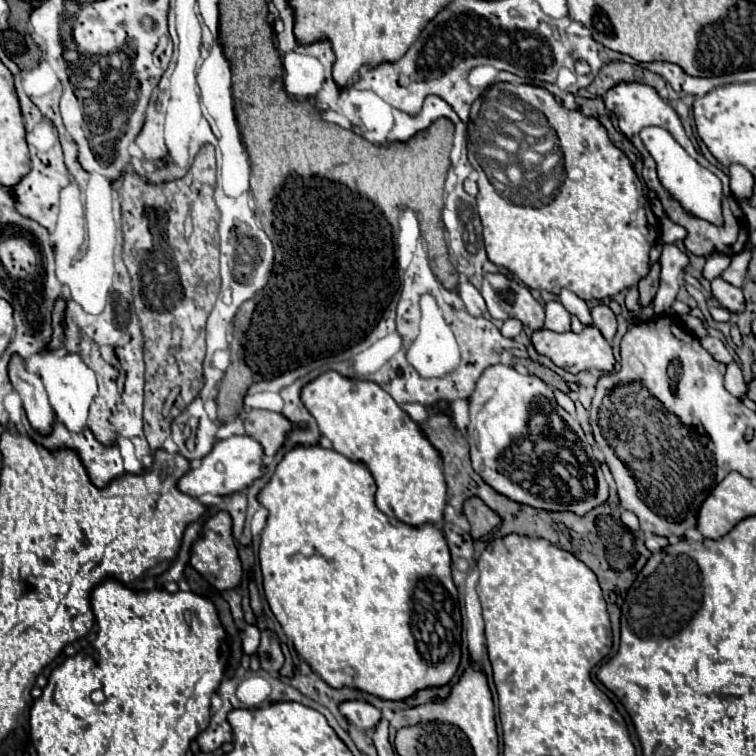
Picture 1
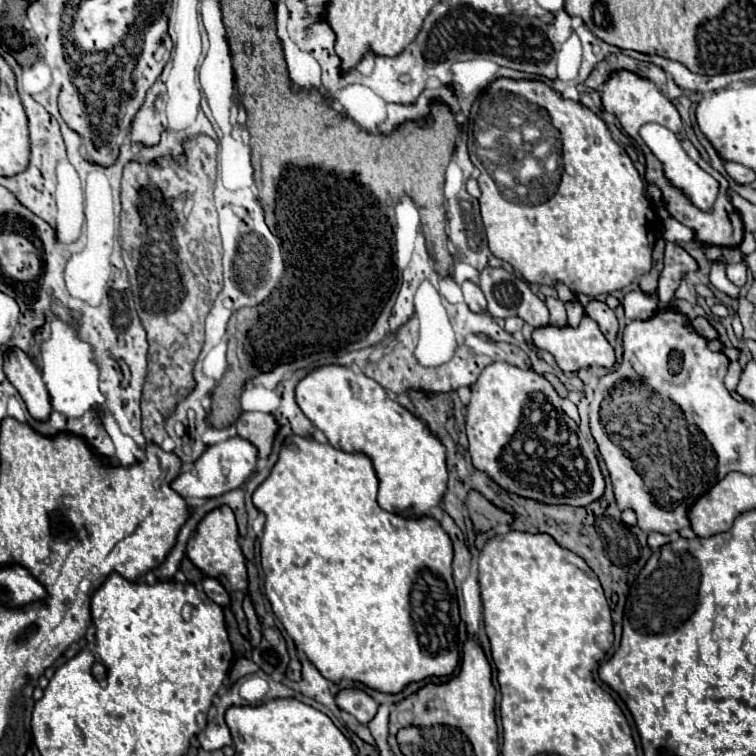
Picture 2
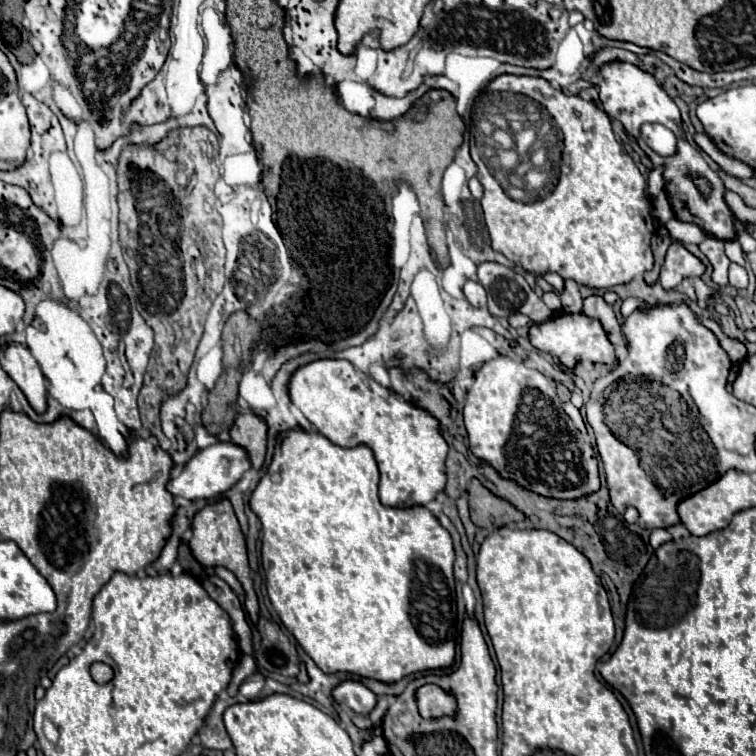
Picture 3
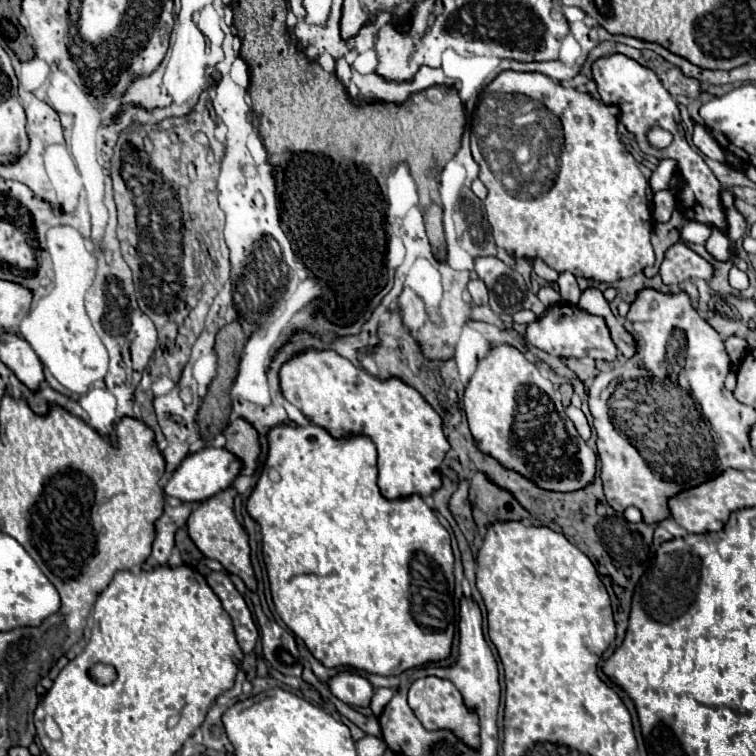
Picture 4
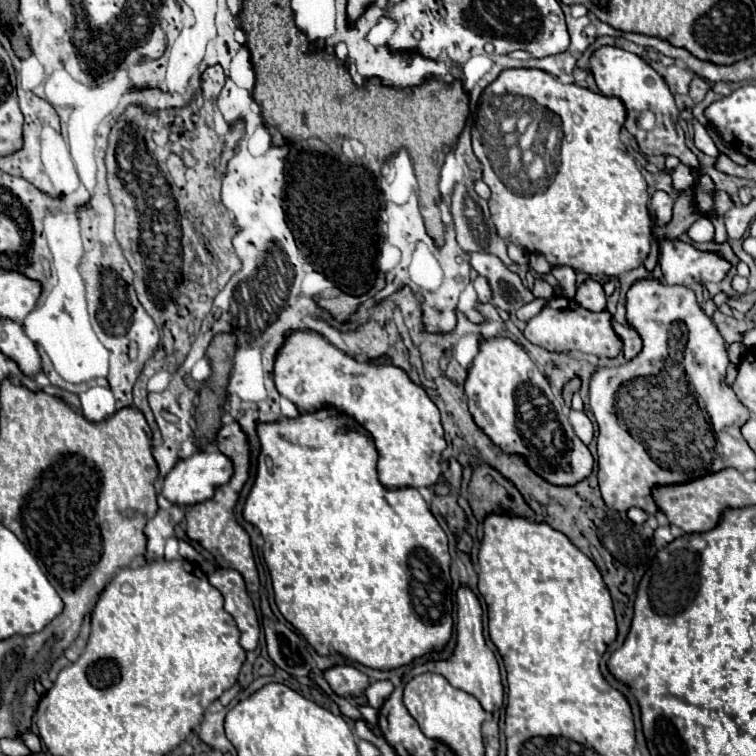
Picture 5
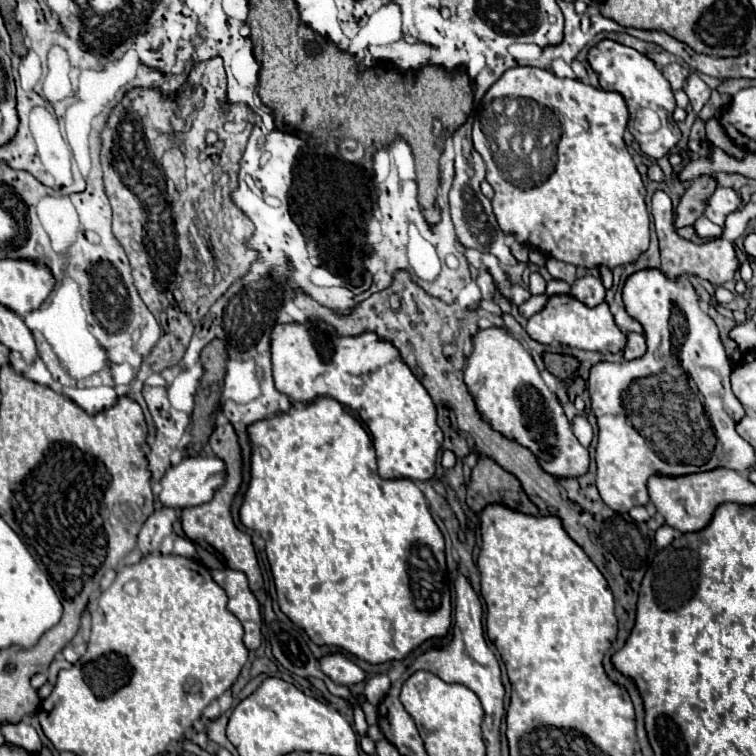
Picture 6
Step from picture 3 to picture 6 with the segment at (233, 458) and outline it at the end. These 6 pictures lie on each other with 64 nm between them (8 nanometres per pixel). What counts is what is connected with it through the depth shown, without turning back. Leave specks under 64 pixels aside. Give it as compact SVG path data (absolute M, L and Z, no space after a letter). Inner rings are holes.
M190 456L184 458L178 466L170 466L166 476L162 476L162 492L158 498L168 508L186 508L210 502L214 492L226 482L226 464L218 456Z

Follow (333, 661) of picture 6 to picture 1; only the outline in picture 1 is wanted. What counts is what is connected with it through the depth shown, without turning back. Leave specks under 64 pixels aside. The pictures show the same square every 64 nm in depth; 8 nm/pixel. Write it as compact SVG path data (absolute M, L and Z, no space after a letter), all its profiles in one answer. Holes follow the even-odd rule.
M362 700L342 702L342 704L340 704L340 712L342 712L342 716L346 716L356 728L360 728L360 730L364 730L364 732L376 730L378 722L382 720L380 710L376 710L374 706L370 706L368 702L362 702Z

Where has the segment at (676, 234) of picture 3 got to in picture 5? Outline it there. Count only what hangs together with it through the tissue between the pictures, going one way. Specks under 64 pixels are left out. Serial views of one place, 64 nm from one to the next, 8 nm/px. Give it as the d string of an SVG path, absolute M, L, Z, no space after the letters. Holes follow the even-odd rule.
M698 218L690 228L688 228L688 238L692 242L708 242L708 220L706 218Z

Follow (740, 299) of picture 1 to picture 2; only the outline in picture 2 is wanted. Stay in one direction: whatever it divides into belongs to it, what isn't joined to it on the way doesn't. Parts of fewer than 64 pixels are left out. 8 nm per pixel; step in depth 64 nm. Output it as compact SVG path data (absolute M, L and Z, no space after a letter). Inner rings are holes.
M712 264L712 272L710 272L710 284L724 292L730 298L738 298L740 296L740 288L734 286L728 278L726 278L726 266L724 264Z

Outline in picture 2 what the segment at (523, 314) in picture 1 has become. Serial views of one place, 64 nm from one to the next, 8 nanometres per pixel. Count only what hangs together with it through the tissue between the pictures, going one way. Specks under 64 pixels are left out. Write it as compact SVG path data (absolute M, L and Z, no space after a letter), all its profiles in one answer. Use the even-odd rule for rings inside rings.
M484 268L480 272L480 290L488 300L488 314L492 318L518 316L536 328L548 324L546 304L520 276L508 274L502 268Z

